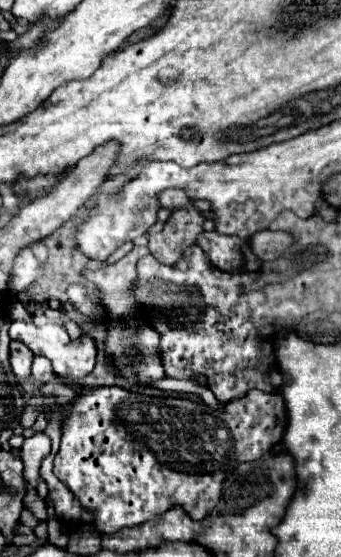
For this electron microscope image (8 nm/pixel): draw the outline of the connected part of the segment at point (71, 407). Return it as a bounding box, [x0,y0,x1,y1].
[44,386,288,534]

